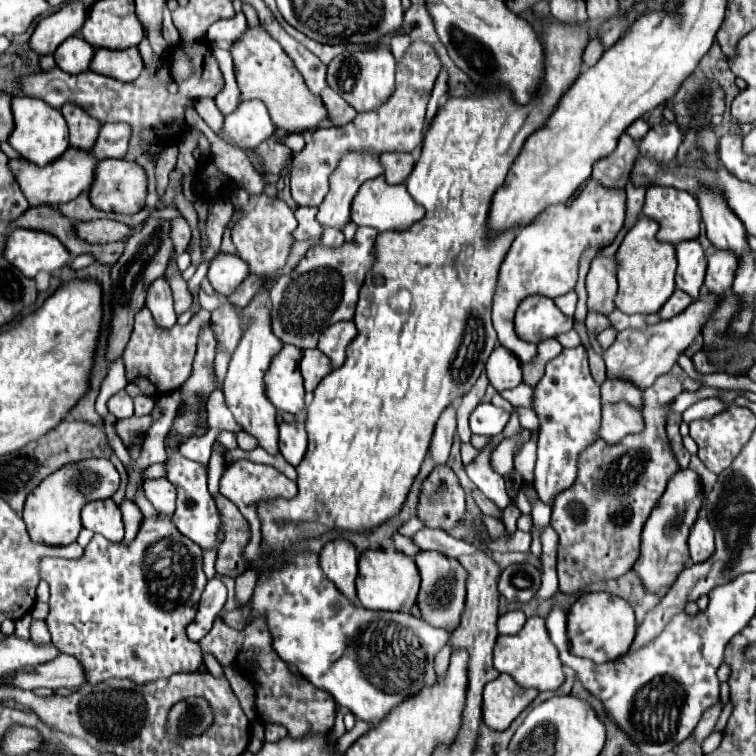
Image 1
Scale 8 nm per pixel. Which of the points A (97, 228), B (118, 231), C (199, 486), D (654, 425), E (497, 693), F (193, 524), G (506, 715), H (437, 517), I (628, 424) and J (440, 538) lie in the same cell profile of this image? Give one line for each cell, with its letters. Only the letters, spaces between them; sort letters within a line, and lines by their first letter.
A B
C F
D
E G
H
I
J

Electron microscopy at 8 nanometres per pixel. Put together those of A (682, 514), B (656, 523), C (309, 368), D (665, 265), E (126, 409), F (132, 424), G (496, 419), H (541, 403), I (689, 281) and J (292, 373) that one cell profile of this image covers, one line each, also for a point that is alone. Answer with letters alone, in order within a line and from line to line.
A B
C
D
E
F
G
H
I
J

